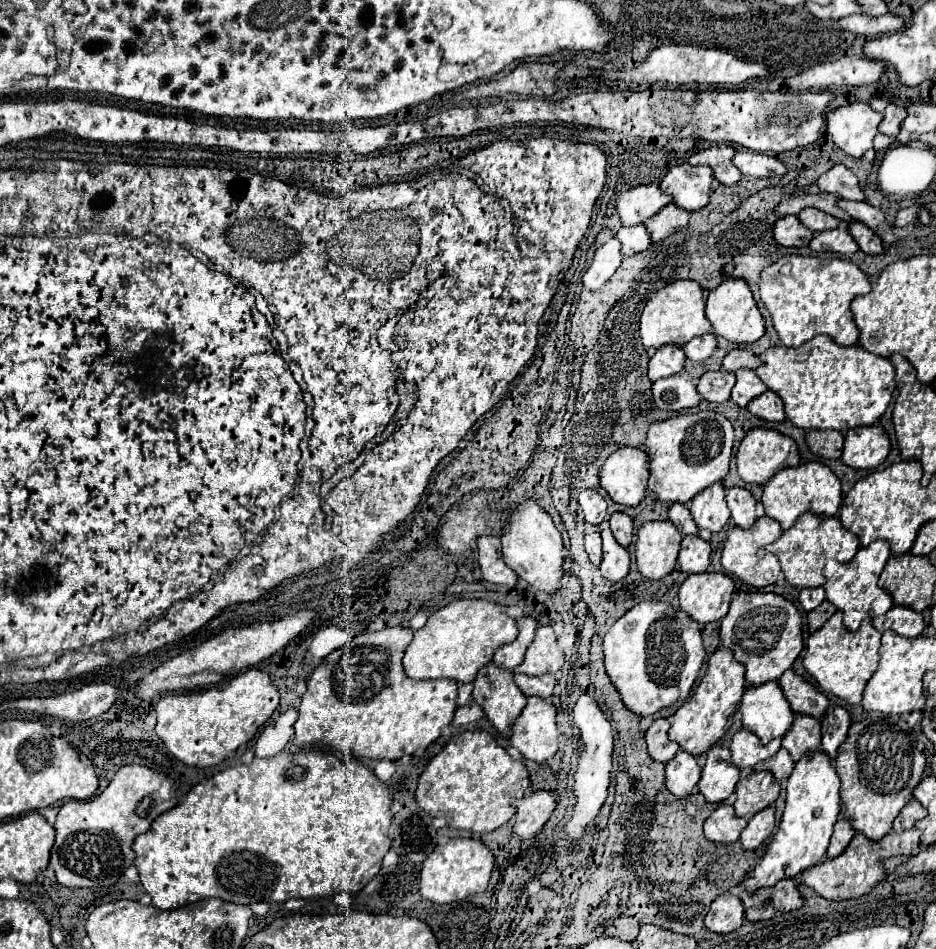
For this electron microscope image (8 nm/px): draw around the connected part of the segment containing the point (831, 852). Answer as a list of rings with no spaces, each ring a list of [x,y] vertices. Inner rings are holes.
[[[837,820],[825,858],[829,858],[829,860],[831,858],[837,858],[849,846],[849,842],[851,842],[853,836],[855,836],[855,830],[851,828],[851,824],[847,820]]]

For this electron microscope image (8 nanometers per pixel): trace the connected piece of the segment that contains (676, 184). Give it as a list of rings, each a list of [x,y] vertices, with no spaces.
[[[685,162],[673,166],[665,174],[661,188],[665,188],[669,196],[673,196],[673,202],[679,208],[693,212],[709,204],[711,182],[713,182],[713,170],[709,166],[691,166]]]

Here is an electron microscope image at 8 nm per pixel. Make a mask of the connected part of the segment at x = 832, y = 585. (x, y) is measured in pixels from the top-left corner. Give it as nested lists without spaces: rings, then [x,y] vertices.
[[[877,540],[869,544],[867,548],[861,548],[855,554],[855,558],[847,564],[841,564],[837,560],[827,560],[823,568],[823,576],[827,580],[825,582],[827,600],[833,602],[833,606],[843,612],[843,624],[849,632],[855,632],[865,618],[873,618],[873,616],[879,616],[891,610],[893,598],[883,588],[877,586],[879,574],[883,566],[887,564],[887,560],[889,560],[889,542],[885,540]]]

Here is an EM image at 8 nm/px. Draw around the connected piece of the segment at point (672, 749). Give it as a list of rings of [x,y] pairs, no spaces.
[[[659,718],[653,722],[653,726],[647,730],[647,736],[645,736],[649,756],[661,764],[667,764],[679,752],[679,746],[669,740],[667,732],[669,732],[669,722],[665,718]]]

